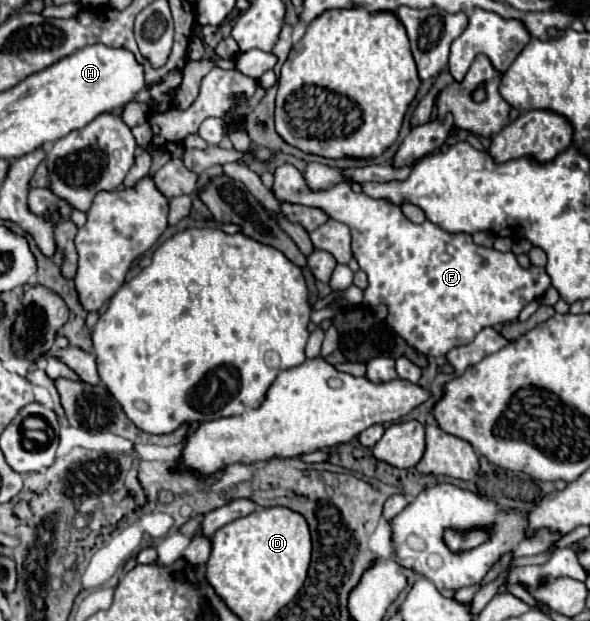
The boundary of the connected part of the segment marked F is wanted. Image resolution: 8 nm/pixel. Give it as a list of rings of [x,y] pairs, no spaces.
[[[282,165],[274,171],[272,193],[278,201],[300,203],[306,207],[324,209],[324,213],[350,227],[352,253],[360,269],[368,275],[368,287],[364,289],[364,305],[386,305],[386,323],[416,351],[424,355],[446,355],[458,345],[468,345],[474,335],[484,327],[496,327],[518,319],[522,307],[534,299],[540,299],[550,287],[550,277],[542,267],[522,269],[514,253],[500,253],[496,249],[478,247],[470,235],[450,235],[432,221],[420,225],[408,221],[396,203],[384,199],[372,199],[364,193],[354,193],[350,185],[340,183],[326,191],[310,191],[302,173],[292,165]]]

